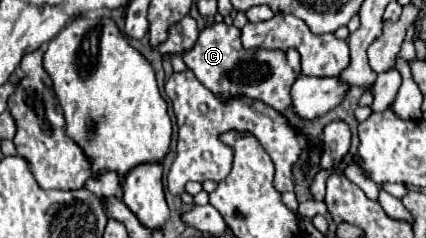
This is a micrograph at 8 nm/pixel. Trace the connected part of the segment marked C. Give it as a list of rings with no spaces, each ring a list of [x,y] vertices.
[[[214,22],[206,26],[196,44],[182,54],[182,60],[186,66],[196,74],[196,78],[216,92],[218,96],[228,96],[236,92],[244,92],[246,96],[264,100],[266,104],[272,104],[278,112],[292,106],[290,88],[300,76],[300,54],[296,50],[262,50],[262,48],[250,48],[244,50],[240,42],[240,30],[236,26],[228,26],[224,22]]]

